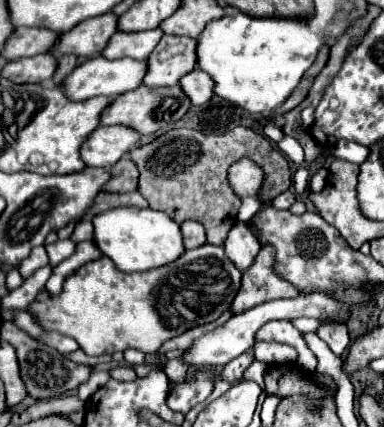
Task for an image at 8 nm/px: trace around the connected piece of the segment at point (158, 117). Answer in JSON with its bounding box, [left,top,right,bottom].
[100,87,190,135]

